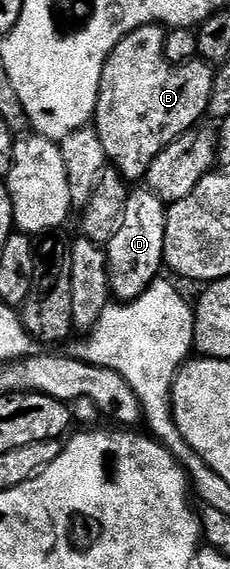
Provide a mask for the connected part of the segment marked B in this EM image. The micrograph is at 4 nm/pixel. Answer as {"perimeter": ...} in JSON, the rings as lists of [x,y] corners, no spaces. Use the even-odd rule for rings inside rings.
{"perimeter":[[[157,24],[154,26],[143,26],[142,28],[138,28],[134,32],[127,34],[126,37],[124,37],[124,39],[110,52],[110,56],[104,65],[102,80],[100,81],[100,91],[98,92],[96,112],[94,115],[94,129],[98,132],[98,140],[106,152],[109,163],[111,163],[115,170],[117,170],[125,180],[132,184],[136,184],[135,182],[138,181],[139,178],[141,181],[141,179],[147,175],[150,164],[154,160],[154,156],[161,154],[170,143],[176,141],[177,138],[182,137],[187,130],[193,129],[193,127],[199,123],[196,121],[198,121],[200,117],[205,117],[205,115],[208,114],[208,105],[210,104],[210,96],[212,95],[212,78],[208,76],[206,76],[206,78],[188,78],[188,72],[190,72],[188,66],[170,65],[164,55],[165,33],[165,27]]]}

